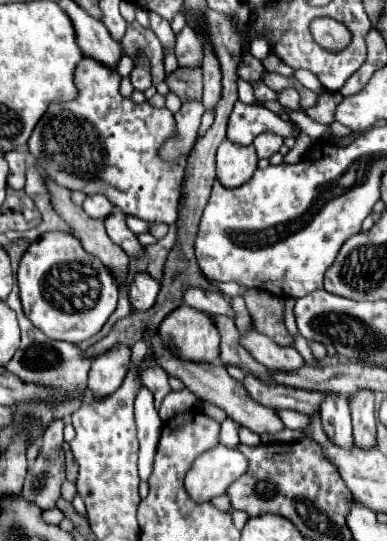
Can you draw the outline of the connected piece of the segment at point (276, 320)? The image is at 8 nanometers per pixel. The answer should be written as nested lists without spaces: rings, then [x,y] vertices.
[[[247,289],[243,293],[247,311],[253,319],[253,327],[267,337],[271,337],[277,345],[291,345],[293,339],[283,323],[283,305],[285,301],[281,297],[269,295],[267,291]]]

